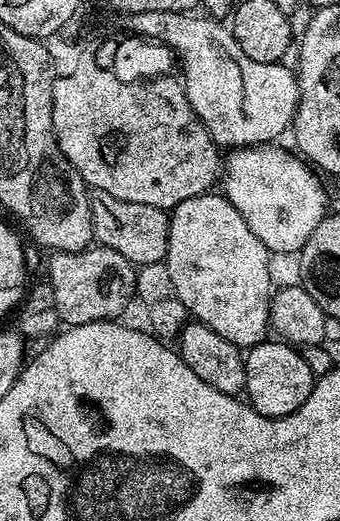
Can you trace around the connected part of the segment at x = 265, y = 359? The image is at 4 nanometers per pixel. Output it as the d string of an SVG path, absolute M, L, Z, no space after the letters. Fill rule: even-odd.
M267 339L245 350L244 356L246 359L244 397L253 409L260 411L260 415L269 417L292 415L292 411L296 411L296 407L300 407L300 403L308 399L316 378L312 367L308 367L308 363L295 346L288 345L281 339Z

